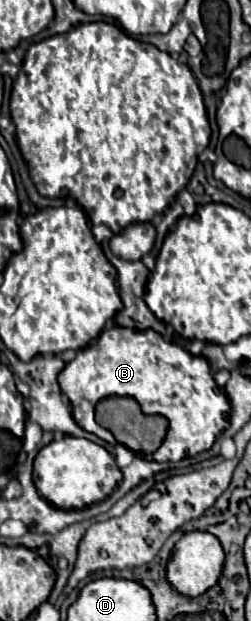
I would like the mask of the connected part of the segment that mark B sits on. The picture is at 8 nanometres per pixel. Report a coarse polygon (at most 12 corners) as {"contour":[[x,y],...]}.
{"contour":[[103,330],[59,374],[71,414],[135,398],[169,428],[155,462],[213,446],[229,400],[157,332]]}

